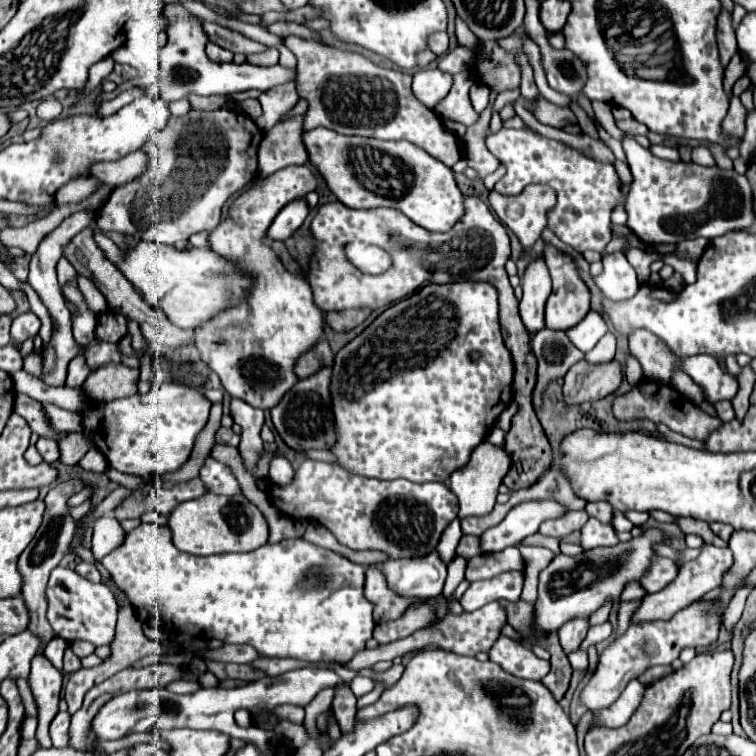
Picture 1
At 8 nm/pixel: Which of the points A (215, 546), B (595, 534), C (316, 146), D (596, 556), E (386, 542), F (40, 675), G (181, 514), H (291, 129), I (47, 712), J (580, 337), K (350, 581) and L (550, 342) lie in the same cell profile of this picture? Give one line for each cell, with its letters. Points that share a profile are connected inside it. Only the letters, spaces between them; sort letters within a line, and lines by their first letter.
A G
B
C
D
E
F I
H
J
K
L

